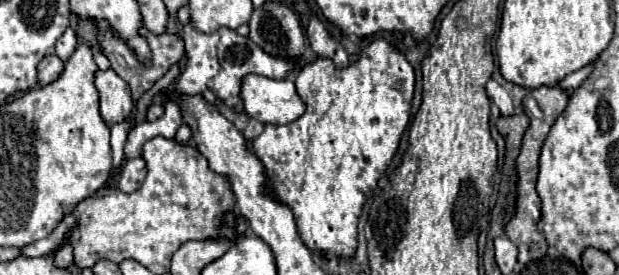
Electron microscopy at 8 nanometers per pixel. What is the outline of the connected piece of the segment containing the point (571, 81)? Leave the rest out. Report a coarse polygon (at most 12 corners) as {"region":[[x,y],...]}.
{"region":[[591,65],[567,75],[557,87],[565,93],[577,89],[591,73]]}

